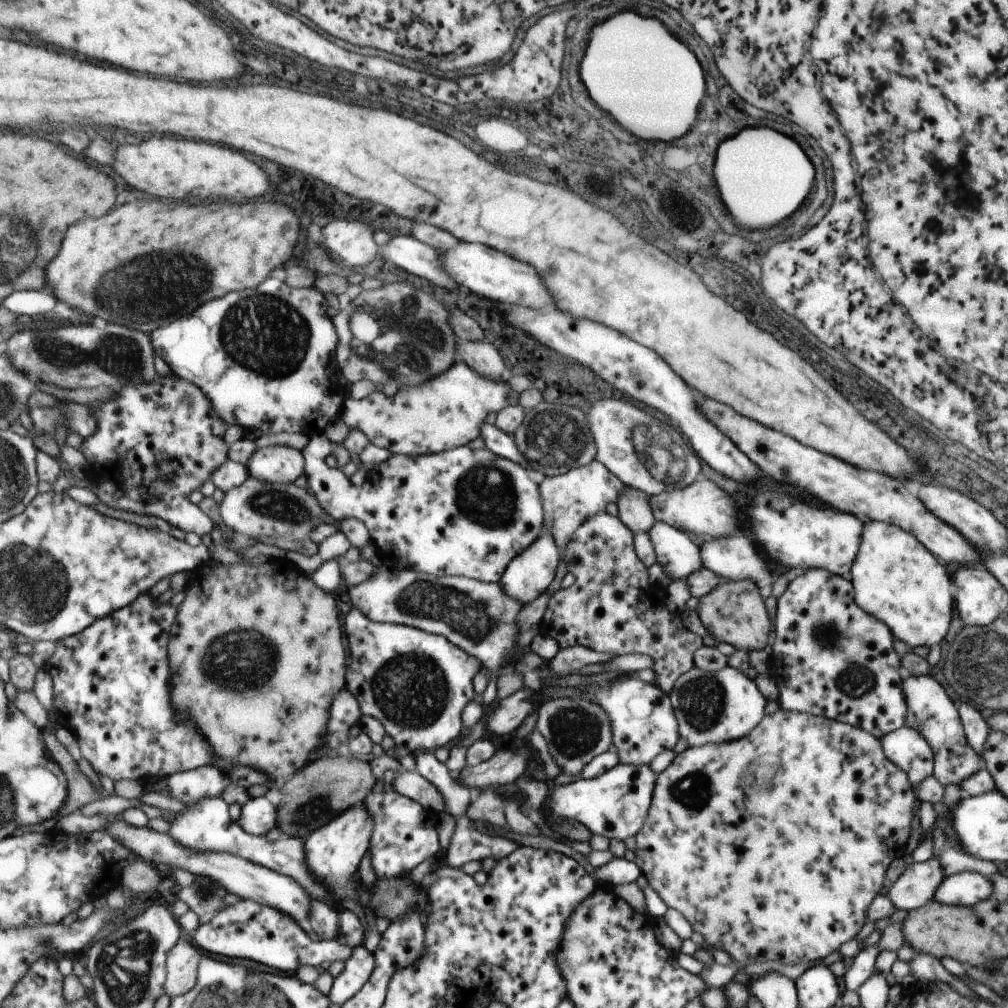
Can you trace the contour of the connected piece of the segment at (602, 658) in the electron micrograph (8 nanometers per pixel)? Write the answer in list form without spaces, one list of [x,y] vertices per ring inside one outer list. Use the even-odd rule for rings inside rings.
[[[575,645],[559,650],[548,667],[554,676],[562,677],[580,671],[590,664],[606,663],[611,658],[614,658],[611,654],[598,653],[584,646]]]

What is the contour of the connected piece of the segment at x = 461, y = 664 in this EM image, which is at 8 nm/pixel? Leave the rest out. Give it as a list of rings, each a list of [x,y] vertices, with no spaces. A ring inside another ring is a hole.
[[[354,607],[351,608],[345,620],[345,625],[347,626],[348,638],[351,638],[352,645],[352,664],[351,669],[348,670],[348,688],[359,700],[360,706],[363,707],[364,714],[377,718],[382,723],[382,726],[384,726],[386,734],[393,738],[395,745],[398,747],[405,747],[410,750],[410,752],[413,752],[413,754],[434,752],[437,748],[449,748],[453,745],[454,740],[456,740],[456,738],[460,736],[460,732],[462,732],[460,714],[464,712],[464,708],[466,708],[468,702],[474,698],[472,678],[474,678],[474,674],[478,672],[478,668],[480,668],[482,662],[480,662],[475,655],[468,654],[462,647],[456,646],[450,639],[444,638],[444,635],[430,634],[419,628],[398,623],[372,622],[372,619],[368,618],[363,611],[356,610]]]

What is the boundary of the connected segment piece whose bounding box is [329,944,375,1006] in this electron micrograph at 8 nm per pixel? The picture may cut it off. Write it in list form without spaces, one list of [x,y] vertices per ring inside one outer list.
[[[356,945],[352,950],[352,956],[347,962],[344,974],[335,979],[332,994],[329,996],[334,1004],[343,1006],[352,1000],[361,988],[368,982],[375,967],[375,958],[372,952],[364,946]]]

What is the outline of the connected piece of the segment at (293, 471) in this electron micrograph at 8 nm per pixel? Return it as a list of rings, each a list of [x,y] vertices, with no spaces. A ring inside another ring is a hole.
[[[276,445],[258,448],[248,465],[251,476],[262,482],[290,484],[307,472],[307,456],[300,449]]]

